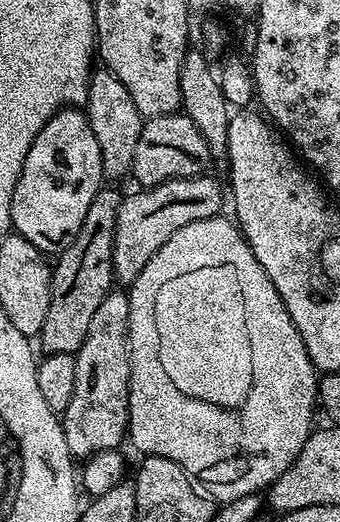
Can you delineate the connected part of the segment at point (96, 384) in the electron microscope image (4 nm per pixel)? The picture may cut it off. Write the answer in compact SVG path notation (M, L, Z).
M112 291L101 299L101 307L89 323L89 335L75 354L77 379L73 399L63 414L65 443L72 458L86 459L106 449L119 449L128 436L129 391L131 390L131 354L127 351L129 335L129 296Z

